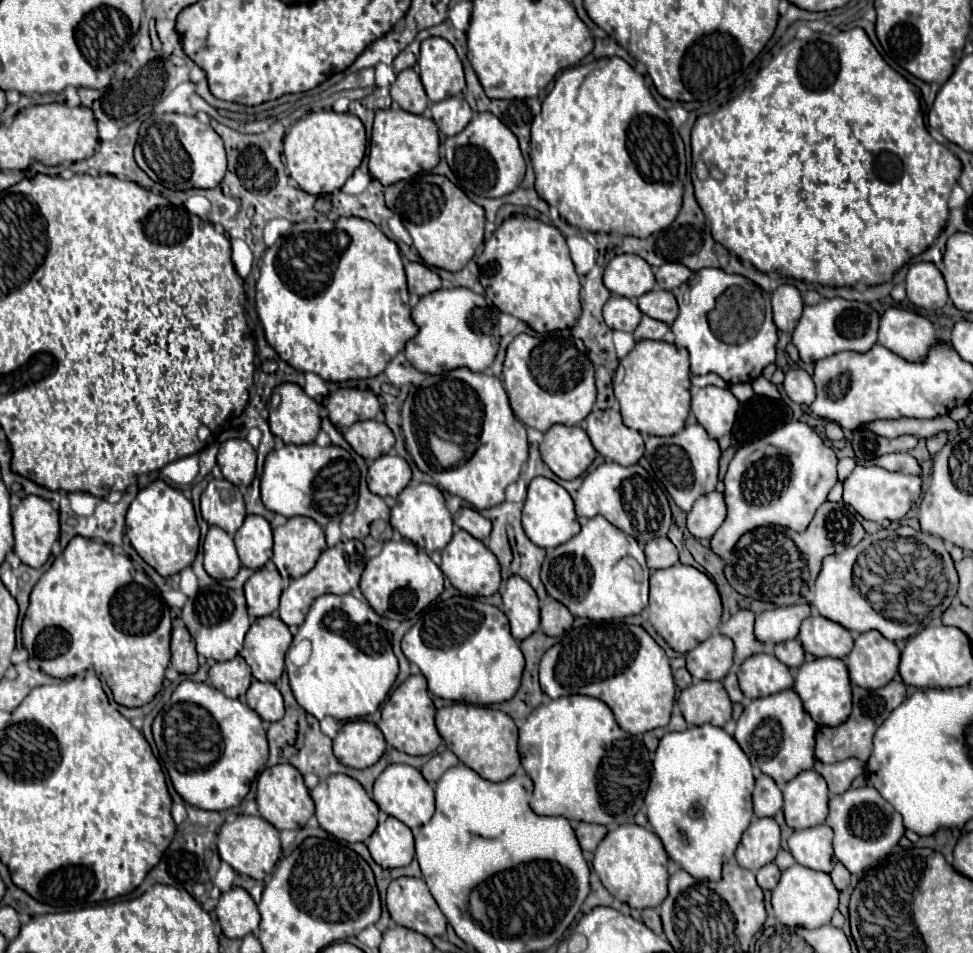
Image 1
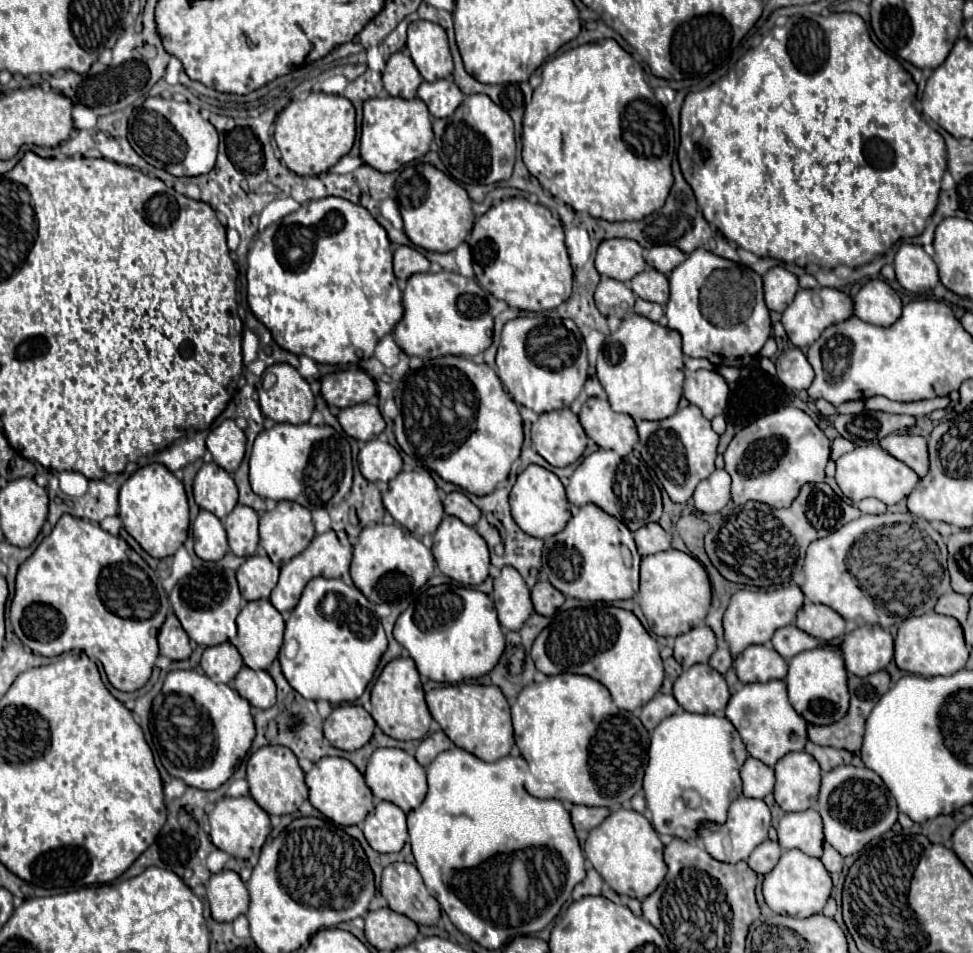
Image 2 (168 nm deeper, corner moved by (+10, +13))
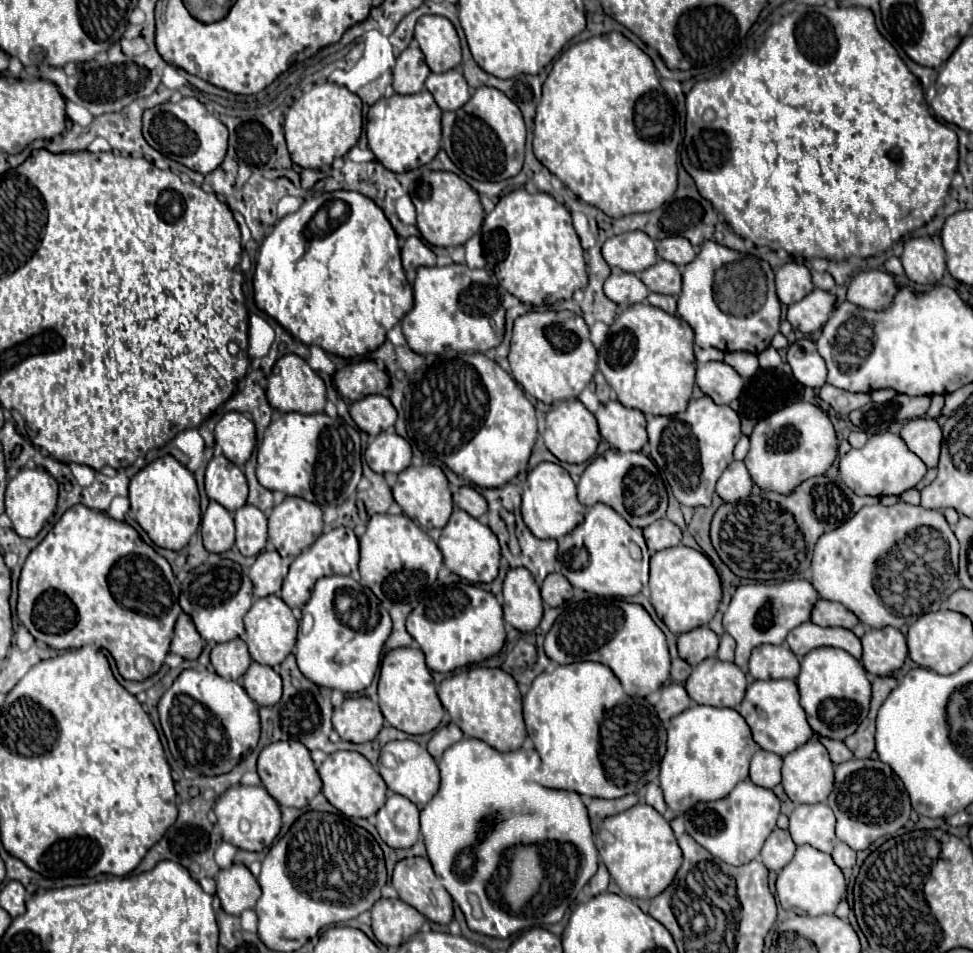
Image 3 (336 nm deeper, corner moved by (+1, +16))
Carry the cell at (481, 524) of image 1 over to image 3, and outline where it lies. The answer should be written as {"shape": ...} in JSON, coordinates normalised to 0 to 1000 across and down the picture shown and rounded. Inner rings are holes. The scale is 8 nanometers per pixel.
{"shape":[[[475,510],[471,514],[471,520],[469,520],[469,531],[479,535],[483,541],[487,544],[493,544],[499,535],[502,535],[502,529],[497,525],[497,520],[493,520],[487,512],[483,510]]]}

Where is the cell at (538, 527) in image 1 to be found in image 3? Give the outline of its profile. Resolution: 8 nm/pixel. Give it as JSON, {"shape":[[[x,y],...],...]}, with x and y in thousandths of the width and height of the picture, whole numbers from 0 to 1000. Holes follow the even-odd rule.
{"shape":[[[557,485],[543,497],[535,525],[539,550],[553,565],[578,565],[600,546],[600,531],[592,523],[592,508],[578,489],[567,485]]]}

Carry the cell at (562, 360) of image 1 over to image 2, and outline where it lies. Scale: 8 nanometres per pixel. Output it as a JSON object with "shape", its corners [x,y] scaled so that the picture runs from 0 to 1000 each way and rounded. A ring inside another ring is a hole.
{"shape":[[[533,333],[519,339],[511,366],[511,393],[531,425],[554,435],[585,427],[599,410],[604,387],[599,352],[587,335]]]}

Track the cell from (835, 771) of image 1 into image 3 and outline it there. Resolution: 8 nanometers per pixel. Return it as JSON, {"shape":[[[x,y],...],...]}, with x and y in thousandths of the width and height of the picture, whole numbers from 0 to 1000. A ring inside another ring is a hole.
{"shape":[[[843,774],[843,779],[849,783],[849,787],[851,787],[851,791],[853,791],[853,797],[855,797],[857,802],[863,802],[863,800],[869,800],[869,797],[878,795],[878,791],[876,791],[876,789],[869,785],[869,781],[863,779],[863,776]]]}

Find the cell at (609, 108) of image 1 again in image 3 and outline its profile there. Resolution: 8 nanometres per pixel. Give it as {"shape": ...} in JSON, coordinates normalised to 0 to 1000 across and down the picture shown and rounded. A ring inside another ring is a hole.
{"shape":[[[625,34],[586,48],[563,78],[549,124],[548,161],[594,208],[629,229],[678,218],[695,201],[695,155],[699,132],[666,57],[637,34]]]}

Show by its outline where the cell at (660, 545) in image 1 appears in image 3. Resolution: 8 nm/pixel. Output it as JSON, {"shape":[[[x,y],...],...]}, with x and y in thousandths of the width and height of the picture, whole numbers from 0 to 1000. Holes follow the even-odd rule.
{"shape":[[[678,544],[662,554],[662,565],[668,579],[676,579],[682,575],[691,575],[699,571],[701,558],[695,550],[691,550],[687,544]]]}

